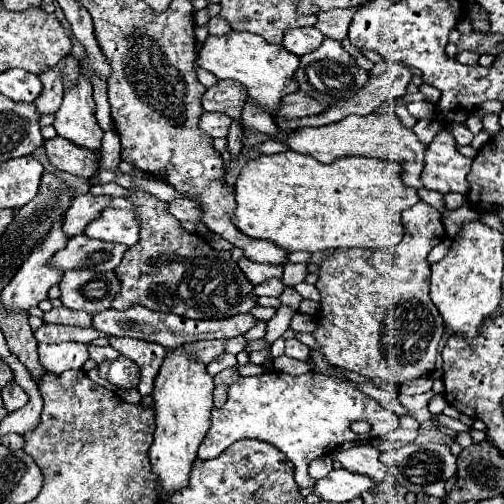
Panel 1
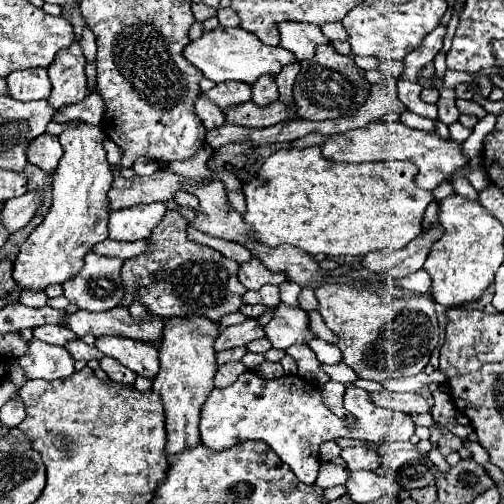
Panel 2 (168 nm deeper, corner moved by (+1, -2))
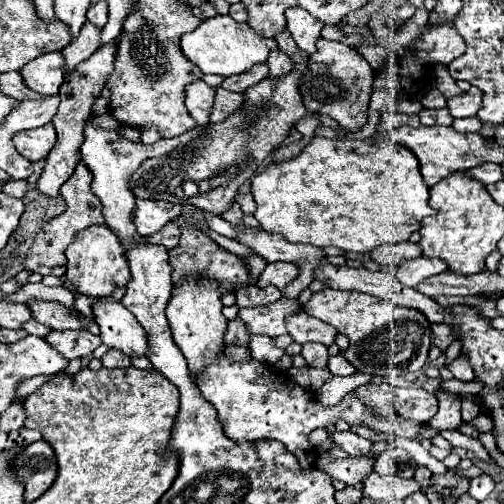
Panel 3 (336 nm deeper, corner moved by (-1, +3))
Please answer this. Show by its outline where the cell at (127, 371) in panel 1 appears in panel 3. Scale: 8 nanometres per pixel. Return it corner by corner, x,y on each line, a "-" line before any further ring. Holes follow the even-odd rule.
109,349
103,359
101,359
103,367
131,367
131,359
125,353
119,353
119,349

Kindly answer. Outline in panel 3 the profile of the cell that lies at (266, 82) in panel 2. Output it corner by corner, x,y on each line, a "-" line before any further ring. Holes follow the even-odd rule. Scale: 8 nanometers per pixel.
275,49
275,53
271,53
271,57
267,59
267,63
269,63
269,75
271,77
287,75
293,69
291,61
285,57
285,53
281,49

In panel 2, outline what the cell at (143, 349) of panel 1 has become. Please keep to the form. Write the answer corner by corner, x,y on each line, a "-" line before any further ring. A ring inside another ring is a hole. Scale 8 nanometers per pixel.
101,336
95,344
105,356
117,358
123,366
135,370
143,378
155,378
159,372
157,348
145,342
119,338
119,336

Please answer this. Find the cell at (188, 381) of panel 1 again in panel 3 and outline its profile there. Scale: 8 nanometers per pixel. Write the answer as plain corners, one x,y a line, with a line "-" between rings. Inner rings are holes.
185,279
181,285
173,287
173,297
167,305
167,319
173,331
173,339
177,347
183,351
189,371
193,377
199,375
199,371
211,363
211,359
219,353
223,345
223,335
227,331
227,319
221,313
221,291
219,283
215,279

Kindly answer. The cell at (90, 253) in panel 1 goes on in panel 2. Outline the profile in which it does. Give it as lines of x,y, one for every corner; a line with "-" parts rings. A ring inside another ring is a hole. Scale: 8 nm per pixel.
107,238
105,242
99,242
97,246
93,246
91,252
101,254
101,256
127,260
127,258
143,254
145,250
147,250
147,242
145,240
139,240
139,242
117,242
117,240
109,240

